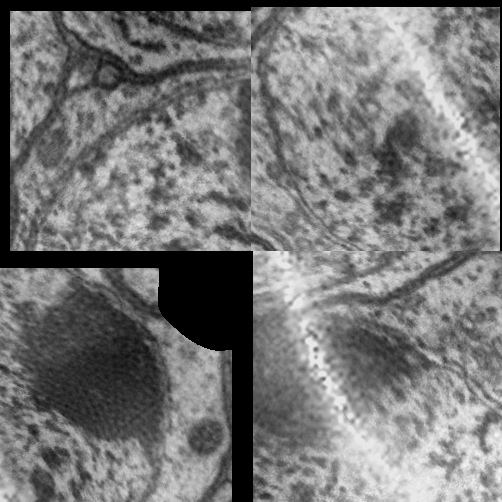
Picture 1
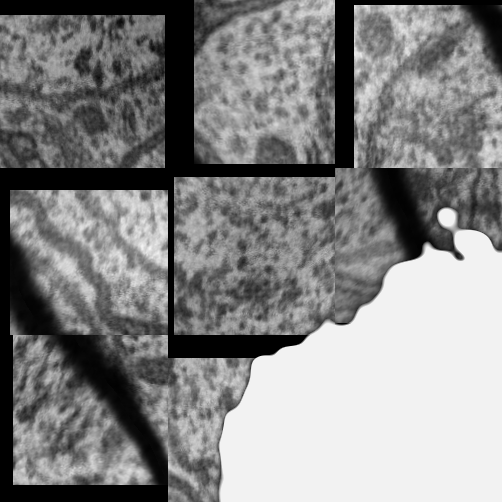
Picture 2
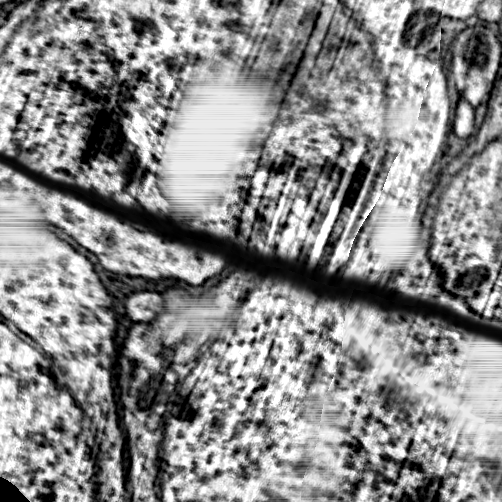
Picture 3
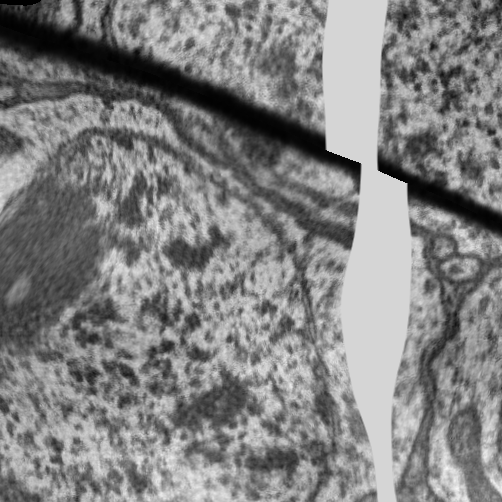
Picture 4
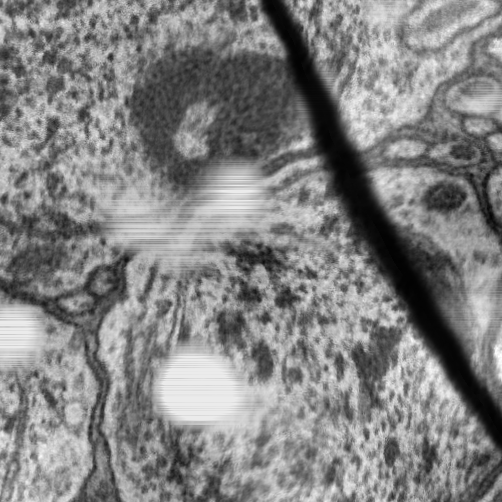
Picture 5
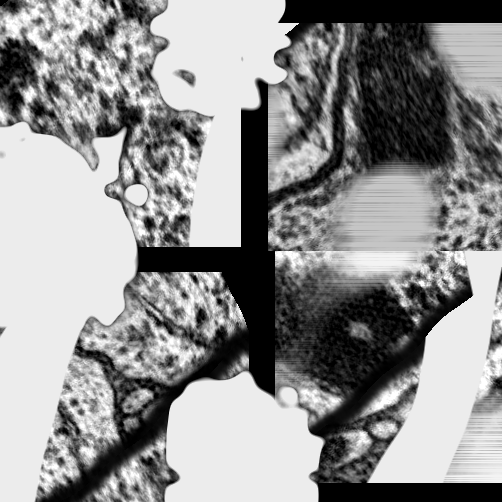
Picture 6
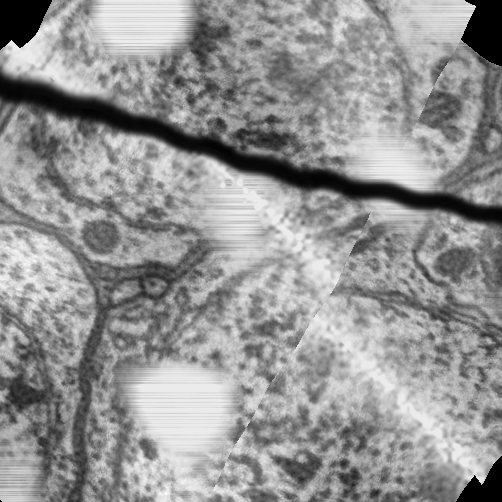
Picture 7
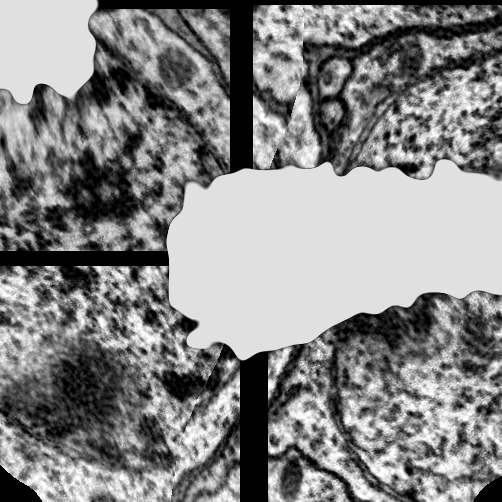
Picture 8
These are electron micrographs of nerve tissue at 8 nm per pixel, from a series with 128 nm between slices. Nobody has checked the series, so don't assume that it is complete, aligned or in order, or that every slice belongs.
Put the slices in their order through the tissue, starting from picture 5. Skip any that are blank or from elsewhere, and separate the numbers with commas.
5, 1, 6, 4, 8, 3, 7, 2

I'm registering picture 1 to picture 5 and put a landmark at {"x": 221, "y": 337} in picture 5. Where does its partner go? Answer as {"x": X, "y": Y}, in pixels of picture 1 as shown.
{"x": 380, "y": 215}

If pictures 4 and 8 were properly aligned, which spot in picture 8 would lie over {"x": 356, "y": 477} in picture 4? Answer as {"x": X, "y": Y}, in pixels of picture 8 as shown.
{"x": 130, "y": 26}

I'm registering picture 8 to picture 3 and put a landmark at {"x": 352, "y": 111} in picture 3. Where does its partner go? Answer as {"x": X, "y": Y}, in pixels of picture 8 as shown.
{"x": 136, "y": 432}

